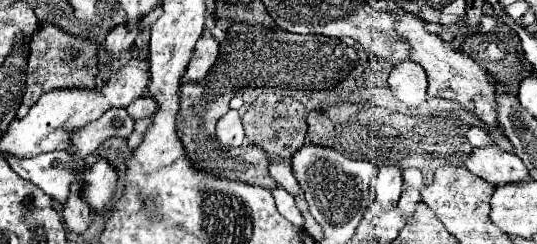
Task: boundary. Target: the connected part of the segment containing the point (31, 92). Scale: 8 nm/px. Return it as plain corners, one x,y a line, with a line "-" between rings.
45,18
29,42
29,62
27,62
27,88
23,94
23,102
17,110
17,118
23,118
29,112
29,106
37,102
43,92
57,88
95,88
97,68
97,44
85,40
81,36
65,32
61,26
53,24

